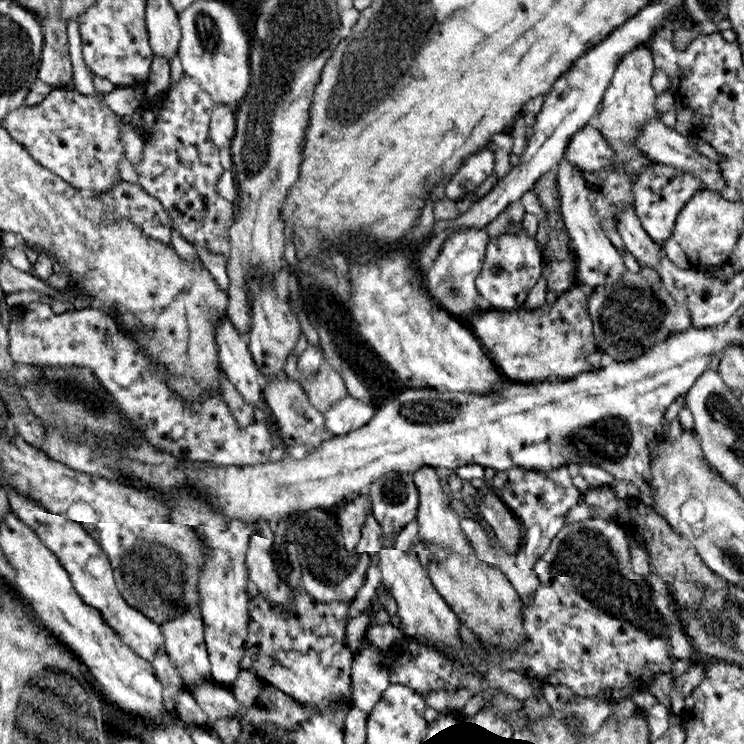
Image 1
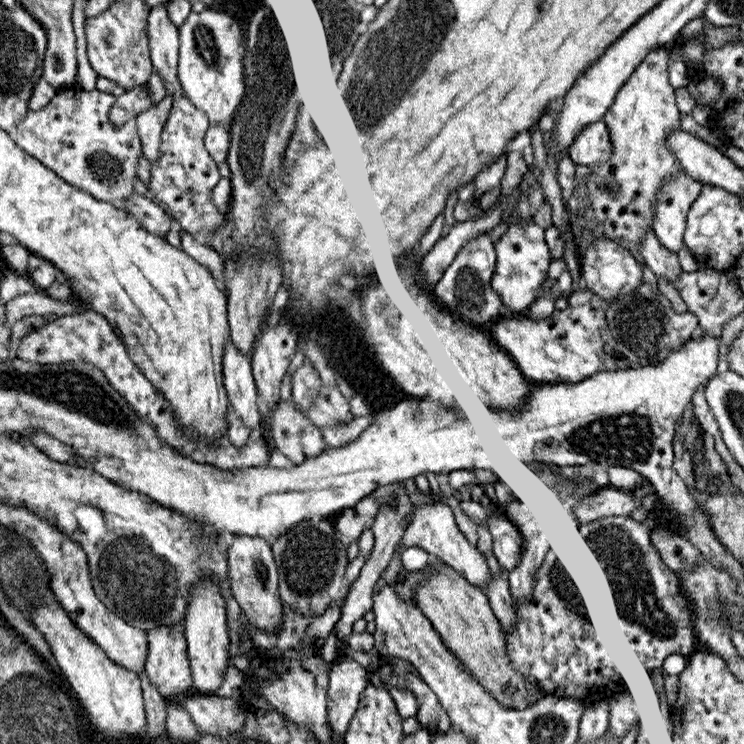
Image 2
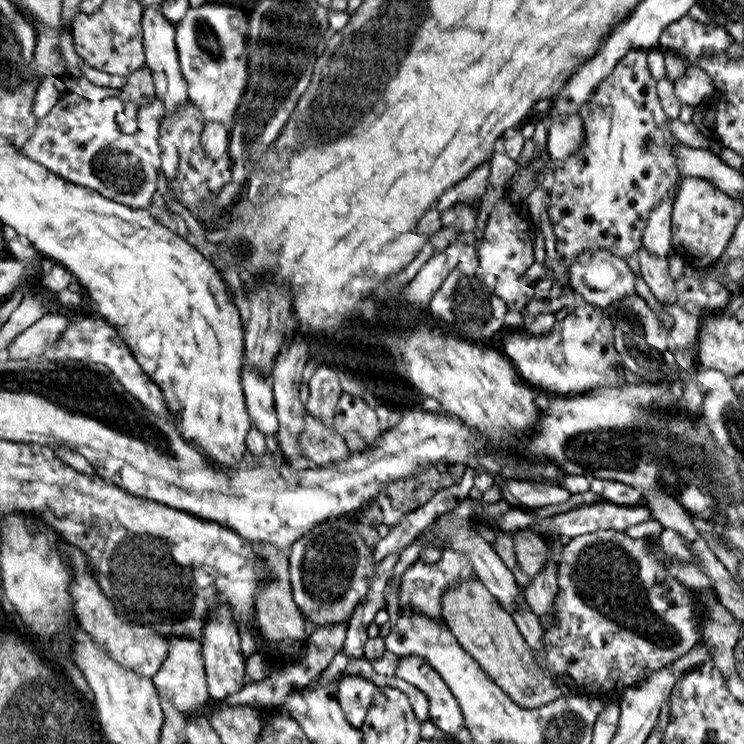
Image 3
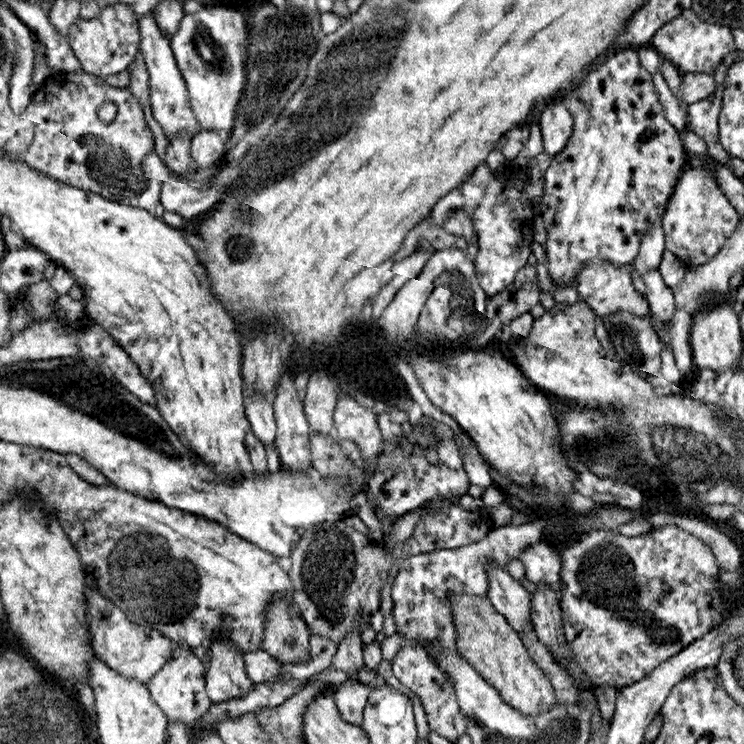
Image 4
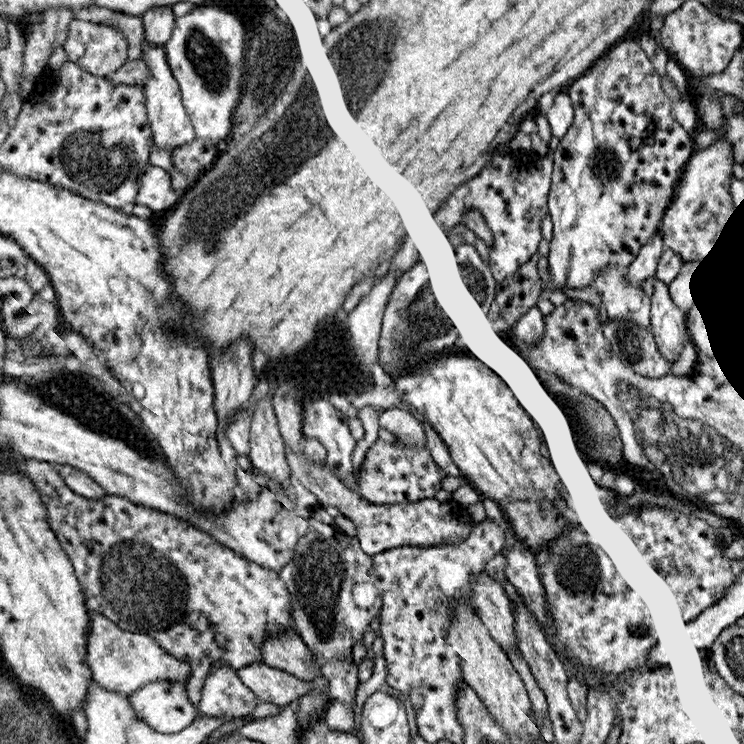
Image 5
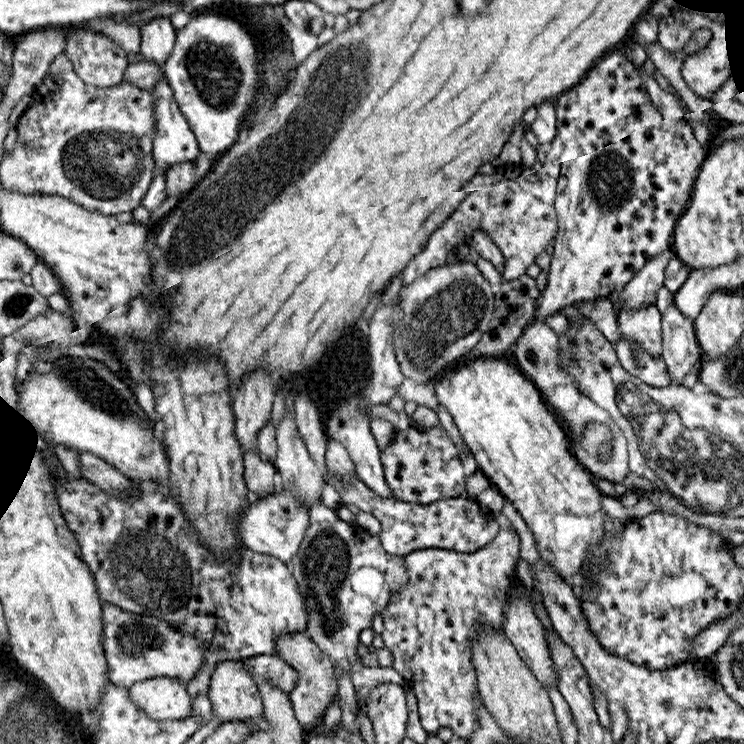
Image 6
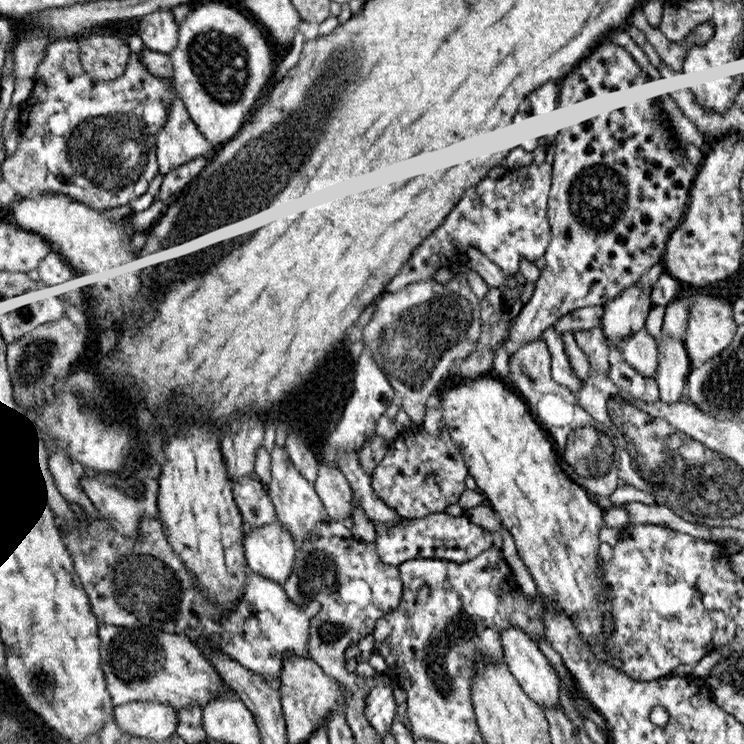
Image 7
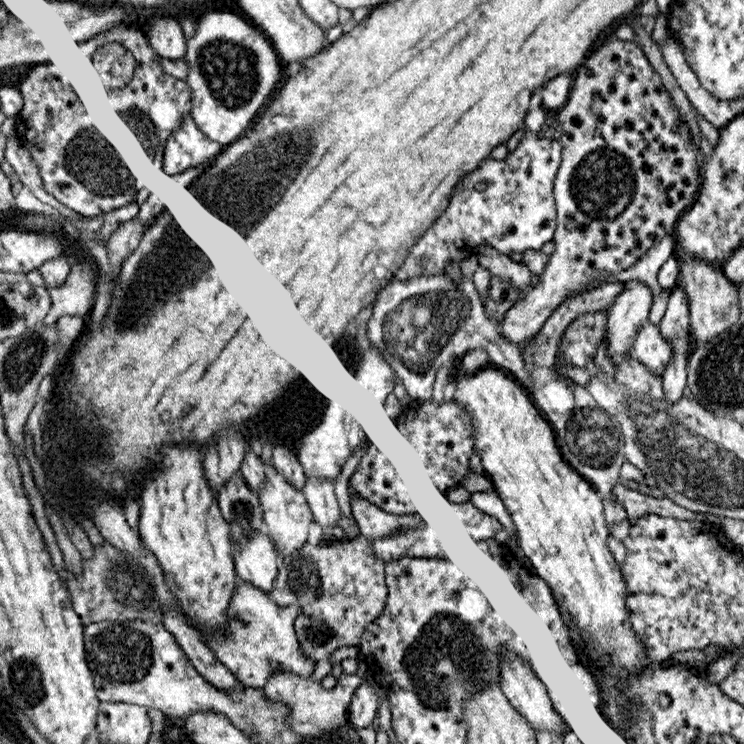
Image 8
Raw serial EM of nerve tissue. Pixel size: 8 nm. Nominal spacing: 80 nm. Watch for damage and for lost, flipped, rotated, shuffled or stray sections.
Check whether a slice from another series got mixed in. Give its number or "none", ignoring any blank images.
none

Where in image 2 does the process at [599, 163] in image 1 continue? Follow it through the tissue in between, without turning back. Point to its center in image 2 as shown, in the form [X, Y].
[593, 144]

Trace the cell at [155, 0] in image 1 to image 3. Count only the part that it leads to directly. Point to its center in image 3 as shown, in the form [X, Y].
[160, 35]

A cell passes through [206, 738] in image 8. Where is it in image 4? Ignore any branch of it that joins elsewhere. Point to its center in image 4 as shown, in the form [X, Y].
[227, 680]

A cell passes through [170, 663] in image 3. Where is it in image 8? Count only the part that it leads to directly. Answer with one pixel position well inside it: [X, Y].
[120, 724]

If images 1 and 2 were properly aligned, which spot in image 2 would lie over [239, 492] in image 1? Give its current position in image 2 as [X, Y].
[239, 499]

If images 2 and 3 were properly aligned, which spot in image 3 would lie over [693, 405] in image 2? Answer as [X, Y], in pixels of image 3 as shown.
[691, 416]

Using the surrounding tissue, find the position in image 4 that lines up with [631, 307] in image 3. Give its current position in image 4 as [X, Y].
[630, 308]

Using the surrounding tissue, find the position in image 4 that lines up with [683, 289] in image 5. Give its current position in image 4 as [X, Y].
[678, 293]

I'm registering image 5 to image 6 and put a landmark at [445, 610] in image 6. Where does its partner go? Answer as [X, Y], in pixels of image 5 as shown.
[423, 609]

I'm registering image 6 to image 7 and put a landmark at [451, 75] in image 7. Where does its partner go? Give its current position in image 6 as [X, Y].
[446, 90]

